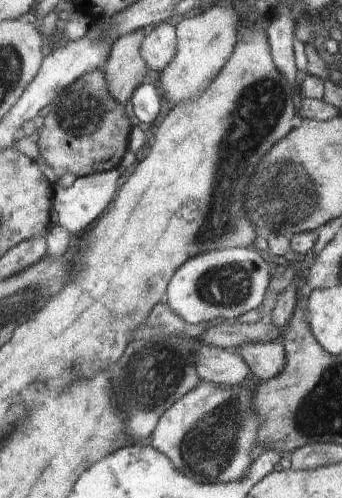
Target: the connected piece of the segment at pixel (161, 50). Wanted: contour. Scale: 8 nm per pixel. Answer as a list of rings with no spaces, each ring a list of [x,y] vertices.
[[[168,23],[156,26],[145,35],[142,54],[155,75],[160,75],[162,69],[174,59],[176,45],[175,27]]]

